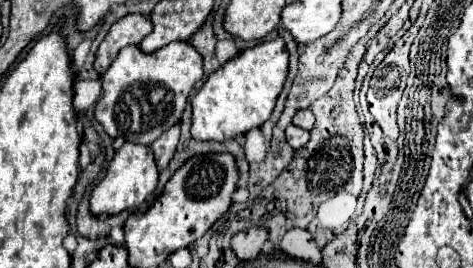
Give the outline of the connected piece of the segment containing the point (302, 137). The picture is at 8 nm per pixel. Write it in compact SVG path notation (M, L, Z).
M293 124L287 126L285 134L287 134L287 142L293 146L293 150L301 150L309 142L309 132L303 128L297 128Z

